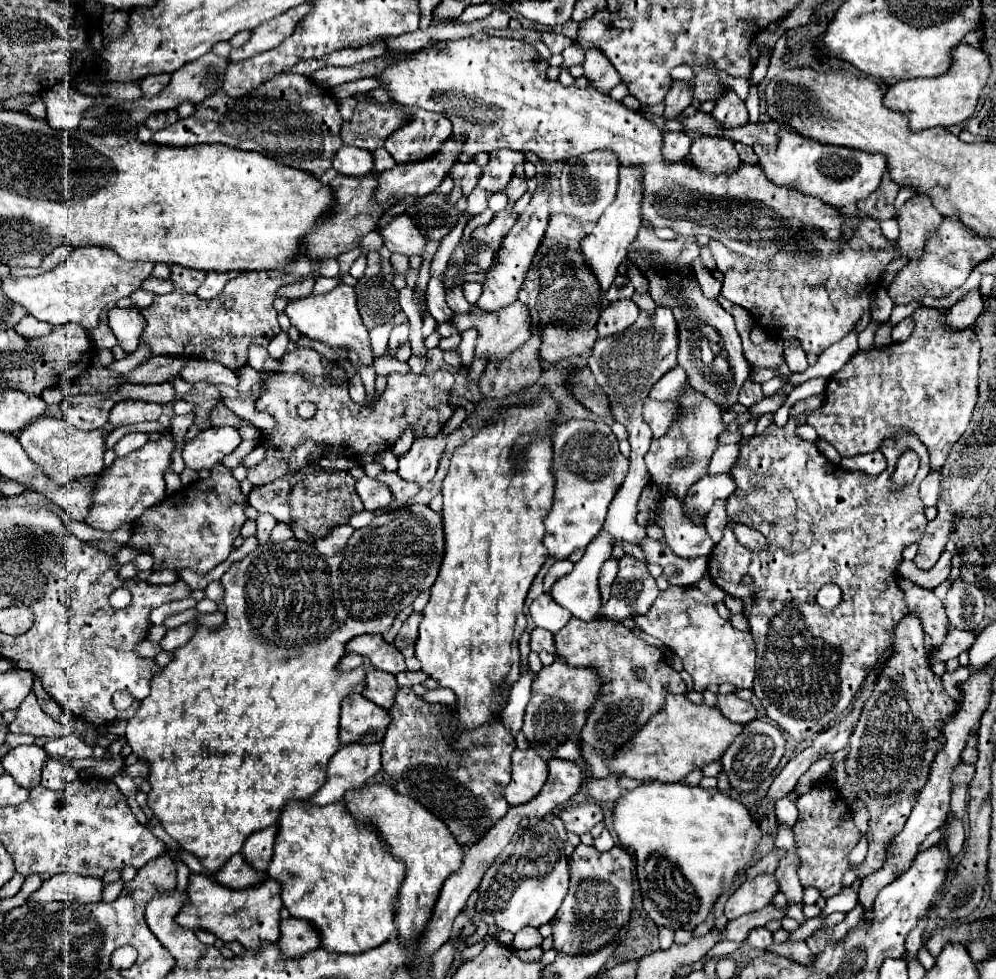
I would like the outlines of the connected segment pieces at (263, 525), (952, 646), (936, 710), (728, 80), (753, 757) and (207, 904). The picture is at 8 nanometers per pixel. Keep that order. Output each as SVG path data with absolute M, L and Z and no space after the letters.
M264 513L259 514L255 520L257 525L257 539L259 545L265 545L267 538L270 537L272 529L277 524L276 519L272 515Z
M950 629L944 645L940 645L938 649L932 649L932 653L940 661L948 661L952 657L958 657L962 651L968 651L974 641L976 641L976 633L974 631Z
M908 611L904 619L900 619L900 625L896 625L894 643L892 643L892 655L884 661L884 667L876 679L874 691L870 699L866 701L860 721L856 725L854 735L850 737L850 753L846 757L846 773L850 777L850 783L856 791L856 797L864 801L864 805L870 811L870 847L868 855L862 865L854 867L858 879L864 879L866 875L878 871L886 857L886 845L892 841L894 835L898 835L916 803L918 791L924 787L930 771L930 763L934 761L938 749L940 749L940 727L948 717L954 715L956 701L944 691L942 679L934 675L928 663L926 653L926 641L924 641L924 629L920 625L920 619L916 613Z
M719 69L718 74L720 75L721 81L724 83L724 85L726 85L728 88L734 89L736 94L743 101L746 100L750 89L748 79L726 75L726 73L722 73L722 71Z
M750 721L744 731L734 739L734 743L728 747L728 751L722 755L722 767L728 775L728 781L734 789L748 793L748 791L756 791L758 785L772 775L772 771L778 767L782 755L784 755L784 745L786 739L782 735L782 731L768 723L768 721Z
M190 875L186 887L188 903L176 915L176 923L186 929L202 929L214 933L222 941L238 941L246 949L260 949L262 943L276 943L280 937L280 909L282 885L274 879L250 889L228 889L206 875Z

